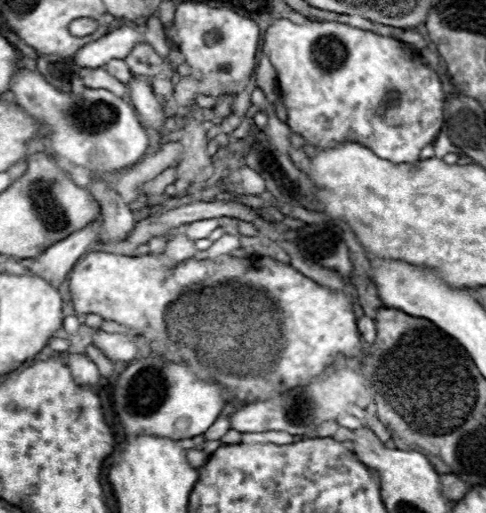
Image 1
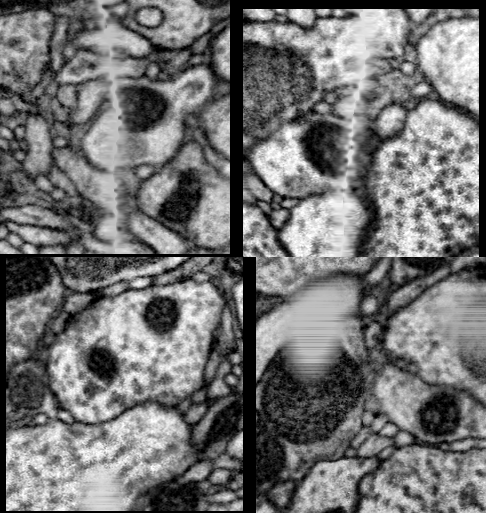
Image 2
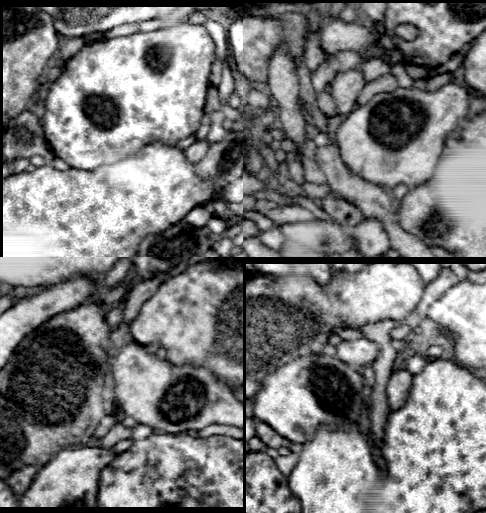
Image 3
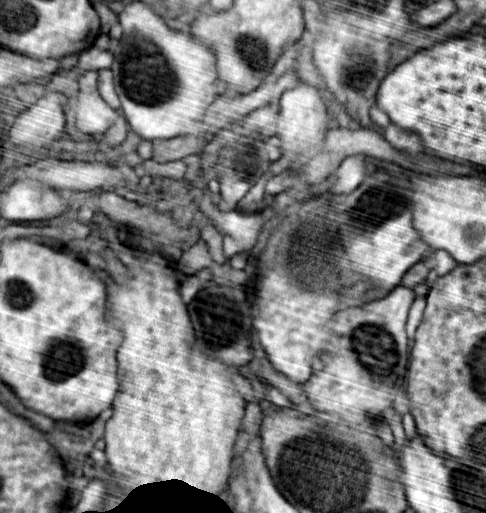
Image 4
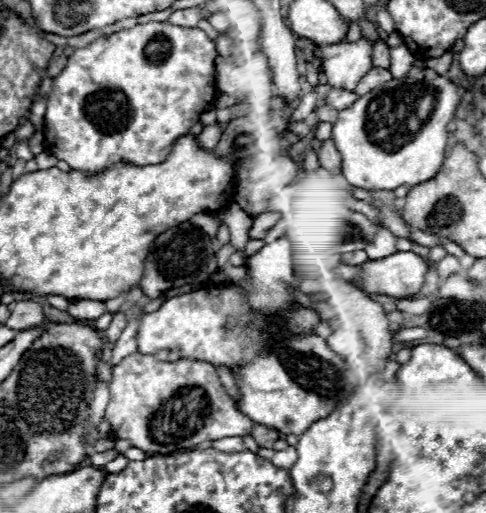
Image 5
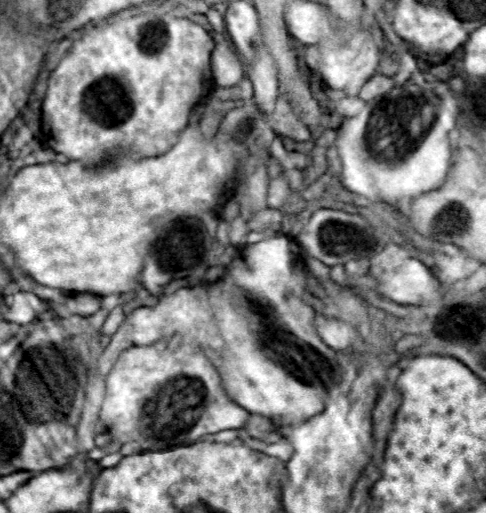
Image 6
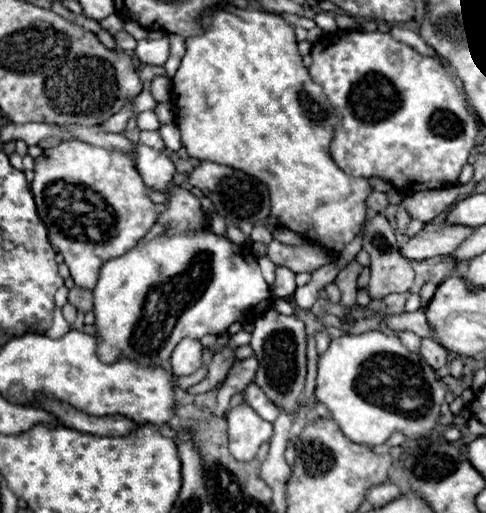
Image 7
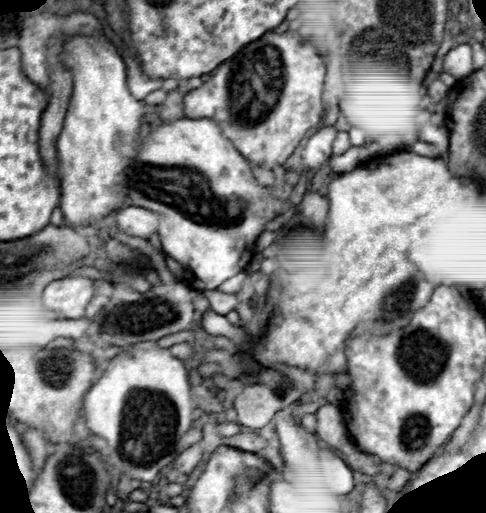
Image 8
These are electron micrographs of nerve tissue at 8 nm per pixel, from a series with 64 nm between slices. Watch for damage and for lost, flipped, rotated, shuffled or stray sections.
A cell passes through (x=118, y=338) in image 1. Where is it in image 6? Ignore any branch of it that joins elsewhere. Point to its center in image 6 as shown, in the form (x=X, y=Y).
(x=338, y=335)

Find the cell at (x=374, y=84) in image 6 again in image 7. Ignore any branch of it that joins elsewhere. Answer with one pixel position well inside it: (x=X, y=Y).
(x=435, y=356)

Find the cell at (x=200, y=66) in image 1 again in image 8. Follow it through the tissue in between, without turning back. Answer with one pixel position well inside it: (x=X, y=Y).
(x=337, y=476)

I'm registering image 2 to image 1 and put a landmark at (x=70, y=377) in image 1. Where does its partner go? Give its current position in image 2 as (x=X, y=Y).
(x=407, y=122)

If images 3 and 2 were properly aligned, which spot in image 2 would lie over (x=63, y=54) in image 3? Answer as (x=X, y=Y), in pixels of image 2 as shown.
(x=67, y=309)

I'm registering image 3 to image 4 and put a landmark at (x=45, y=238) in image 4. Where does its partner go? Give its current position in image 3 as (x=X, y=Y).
(x=218, y=67)

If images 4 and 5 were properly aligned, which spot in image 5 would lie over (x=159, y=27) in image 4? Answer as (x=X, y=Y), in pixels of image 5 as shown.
(x=445, y=116)

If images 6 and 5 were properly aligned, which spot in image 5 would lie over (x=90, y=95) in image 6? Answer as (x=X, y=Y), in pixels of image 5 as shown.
(x=93, y=102)

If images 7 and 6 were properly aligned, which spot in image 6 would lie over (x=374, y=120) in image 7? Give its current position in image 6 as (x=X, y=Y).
(x=133, y=102)

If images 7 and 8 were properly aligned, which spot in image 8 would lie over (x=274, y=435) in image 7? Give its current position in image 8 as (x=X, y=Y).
(x=74, y=322)

